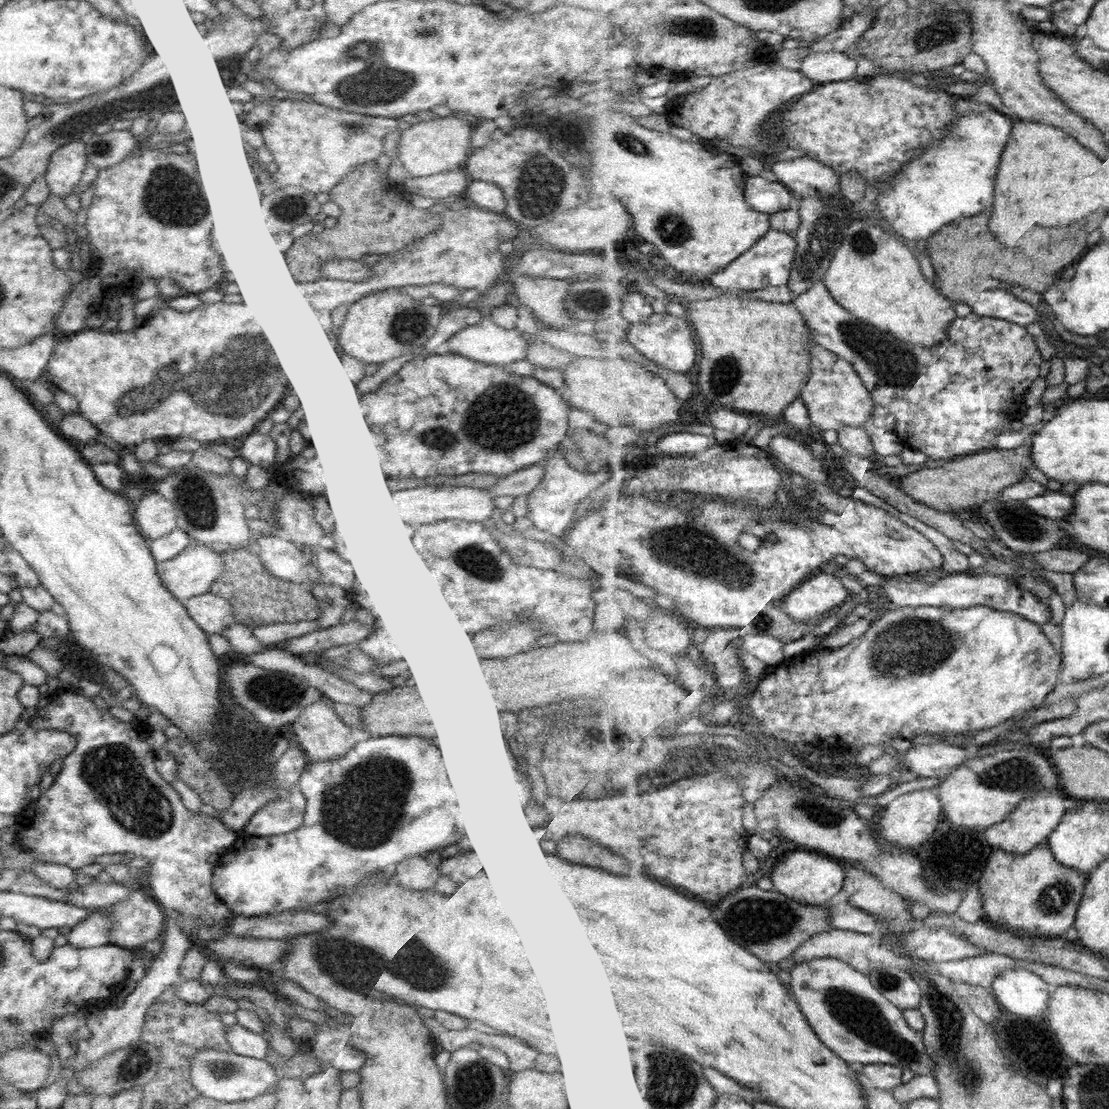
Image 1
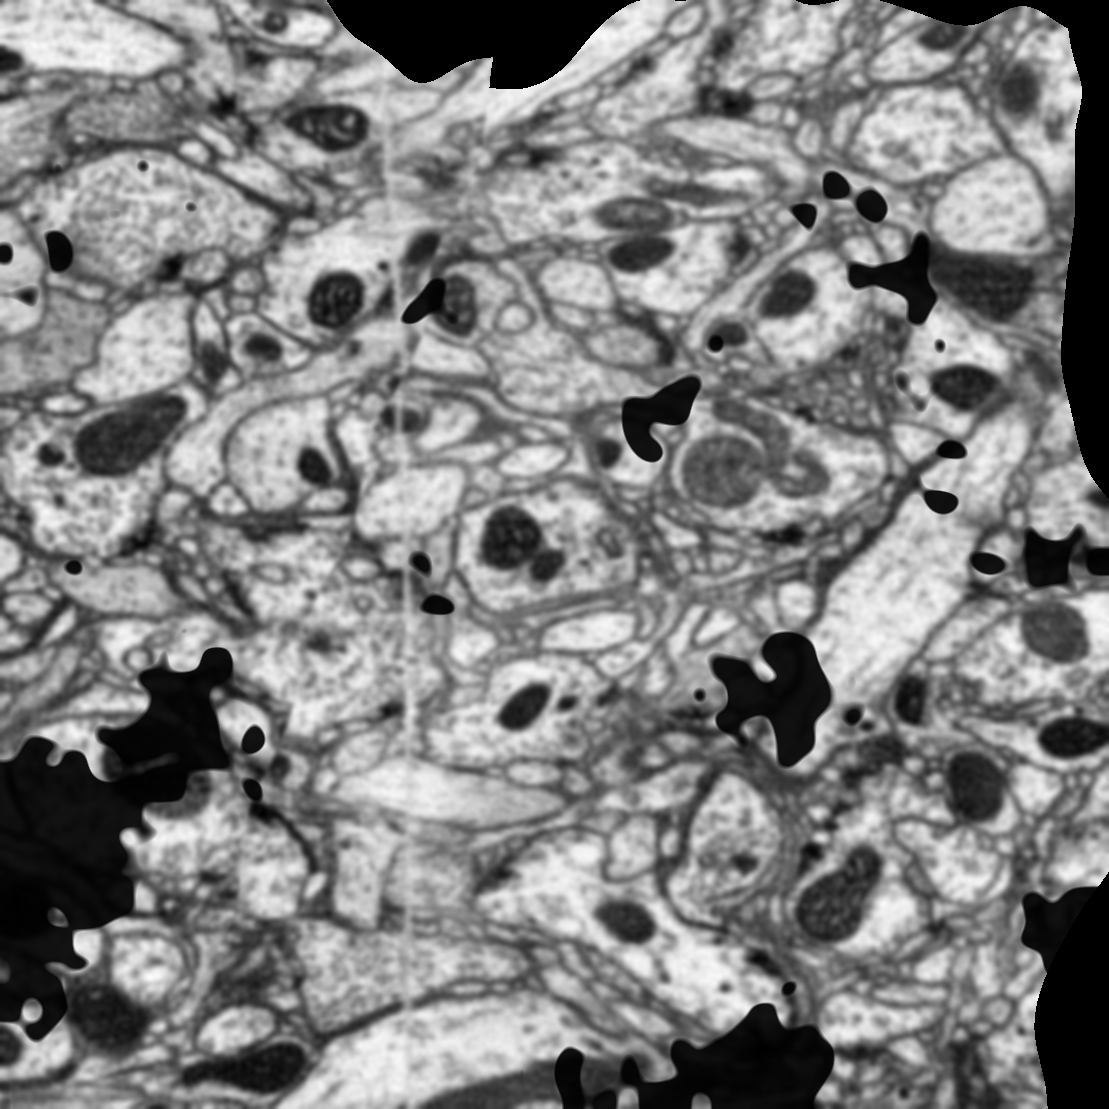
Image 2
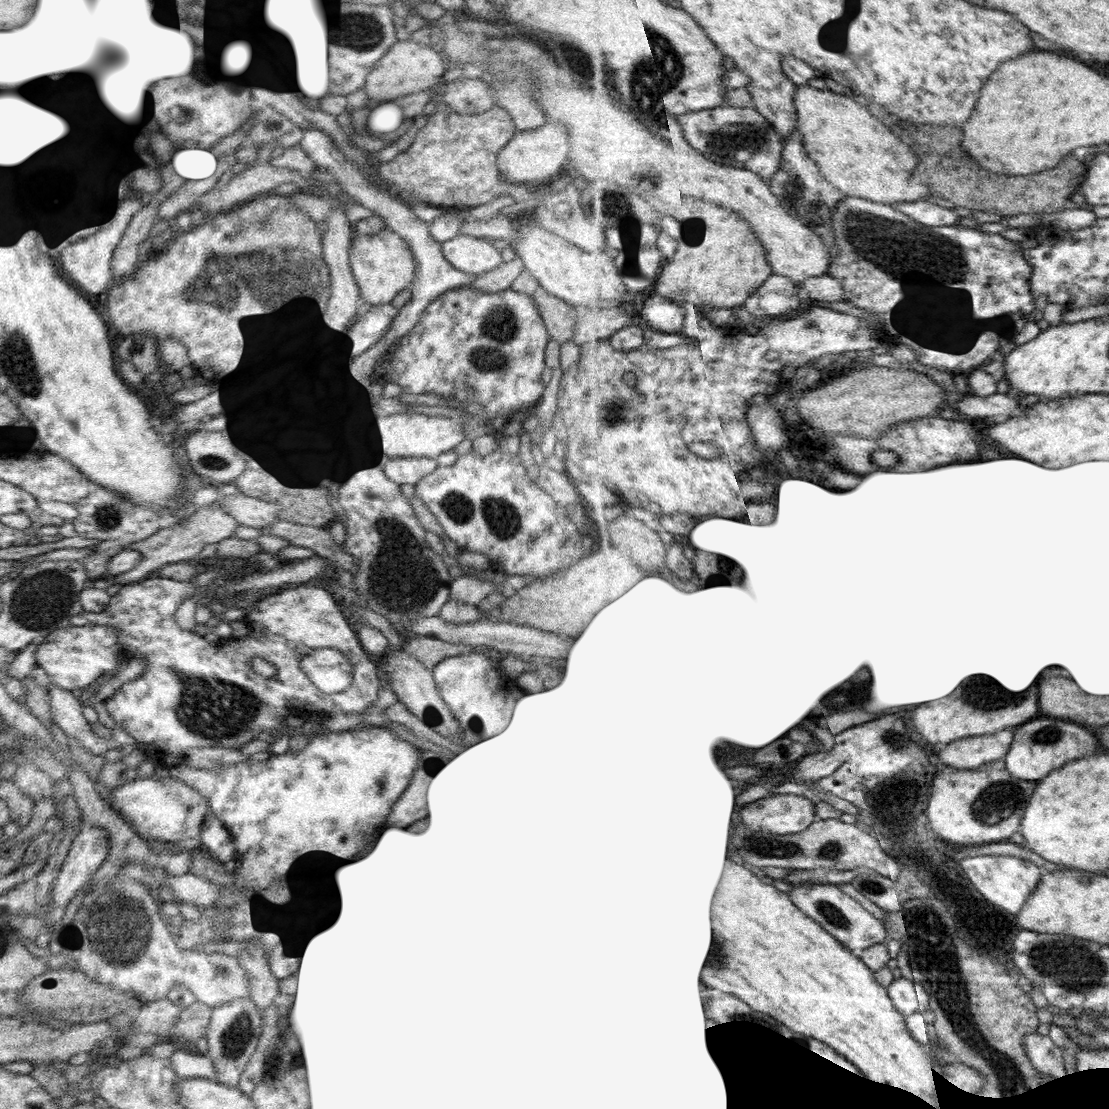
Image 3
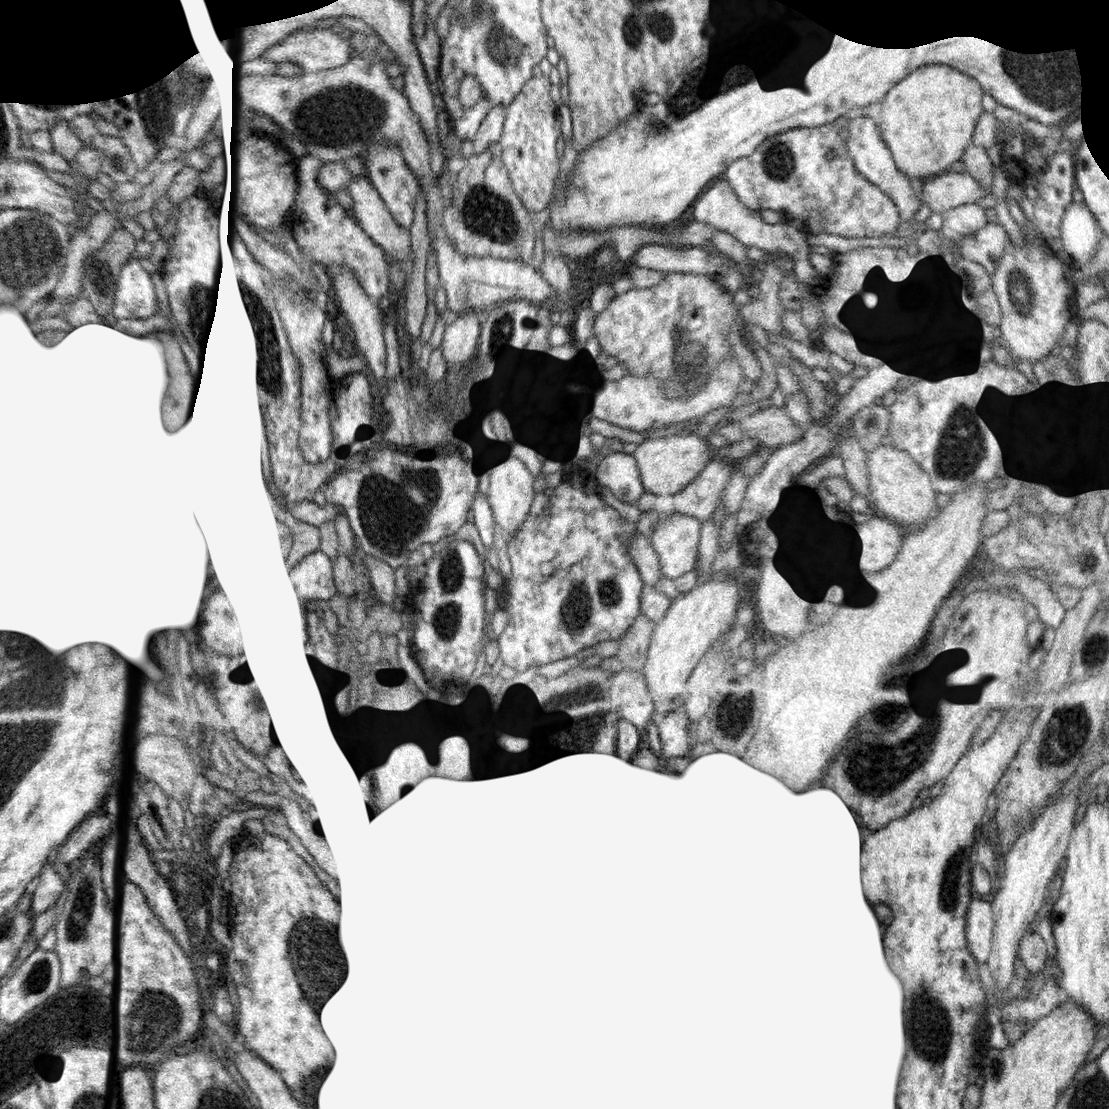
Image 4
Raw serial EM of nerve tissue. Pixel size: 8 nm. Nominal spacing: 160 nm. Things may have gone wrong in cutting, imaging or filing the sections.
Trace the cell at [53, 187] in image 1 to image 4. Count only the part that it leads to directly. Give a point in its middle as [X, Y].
[948, 189]

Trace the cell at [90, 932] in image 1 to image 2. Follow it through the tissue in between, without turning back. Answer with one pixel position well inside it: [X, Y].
[912, 1051]

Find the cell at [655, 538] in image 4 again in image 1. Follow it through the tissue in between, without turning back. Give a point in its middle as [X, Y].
[501, 347]

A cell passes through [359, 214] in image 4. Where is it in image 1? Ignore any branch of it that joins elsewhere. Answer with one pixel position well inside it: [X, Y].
[189, 575]

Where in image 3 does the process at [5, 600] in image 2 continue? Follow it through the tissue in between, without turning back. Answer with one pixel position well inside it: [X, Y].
[1002, 405]

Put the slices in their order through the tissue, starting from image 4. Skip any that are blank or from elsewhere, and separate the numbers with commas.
4, 3, 2, 1

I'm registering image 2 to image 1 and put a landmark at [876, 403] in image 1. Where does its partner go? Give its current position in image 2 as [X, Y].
[143, 478]

